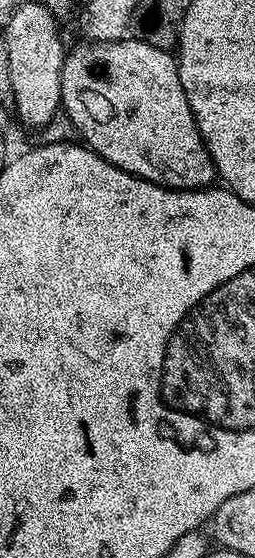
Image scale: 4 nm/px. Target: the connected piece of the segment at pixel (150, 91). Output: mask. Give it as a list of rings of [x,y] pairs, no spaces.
[[[123,38],[120,40],[99,40],[97,42],[81,42],[74,49],[65,53],[62,62],[62,77],[60,78],[60,94],[62,95],[61,111],[66,112],[68,119],[74,123],[74,128],[79,132],[81,143],[90,148],[96,154],[100,154],[112,166],[124,170],[133,176],[144,178],[153,184],[159,184],[165,188],[209,188],[215,183],[216,173],[214,163],[208,154],[208,150],[202,141],[200,130],[196,126],[196,118],[192,114],[192,106],[188,106],[188,94],[184,94],[184,86],[180,86],[180,74],[178,73],[178,61],[173,51],[152,46],[148,41],[135,38]]]

